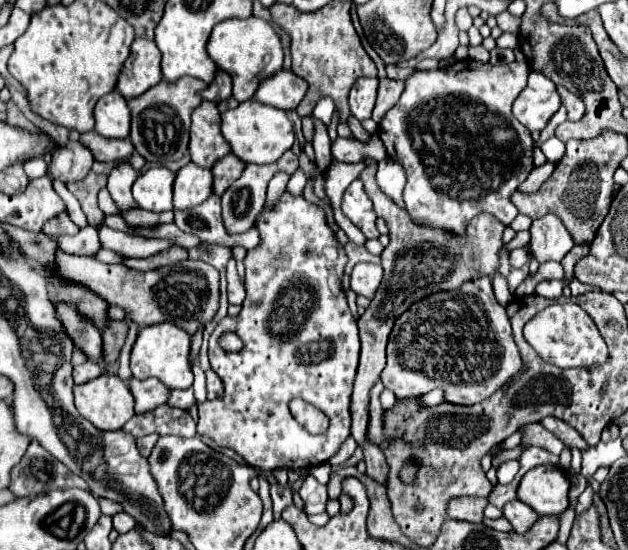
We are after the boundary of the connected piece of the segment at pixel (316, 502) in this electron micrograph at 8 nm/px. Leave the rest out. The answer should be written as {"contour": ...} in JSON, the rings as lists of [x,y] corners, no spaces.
{"contour":[[[309,475],[303,483],[303,487],[299,489],[299,495],[305,503],[303,511],[305,515],[317,515],[325,511],[325,503],[327,503],[327,487],[321,485],[313,475]]]}

